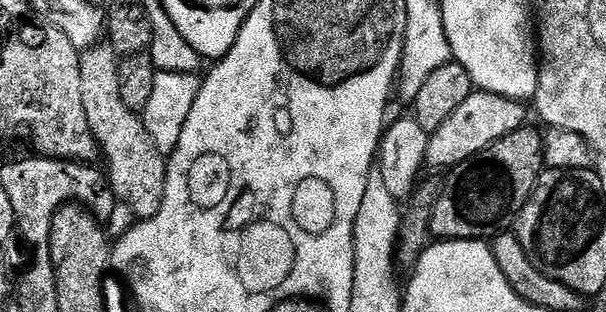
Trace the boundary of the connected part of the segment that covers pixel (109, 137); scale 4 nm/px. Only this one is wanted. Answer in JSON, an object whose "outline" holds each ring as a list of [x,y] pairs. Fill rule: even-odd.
{"outline":[[[86,52],[81,57],[81,94],[87,123],[95,135],[103,161],[105,157],[109,186],[118,202],[134,213],[134,218],[153,217],[165,194],[166,158],[156,150],[142,118],[128,109],[123,103],[123,95],[119,95],[118,58],[113,55],[100,57],[95,52]]]}

